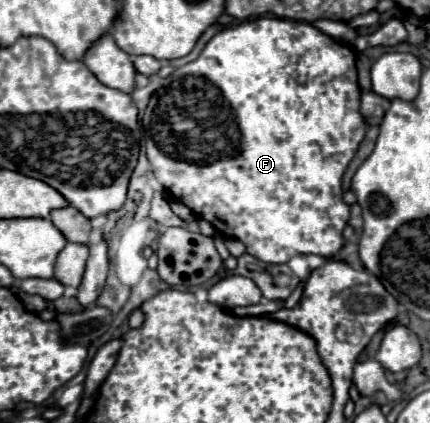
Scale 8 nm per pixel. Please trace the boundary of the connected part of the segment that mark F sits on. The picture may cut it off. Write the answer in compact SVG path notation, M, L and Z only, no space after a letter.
M258 17L252 21L240 23L236 27L218 31L208 41L208 45L204 47L204 51L200 53L196 61L174 69L174 73L168 77L168 83L150 97L150 103L142 117L142 125L146 131L146 155L156 173L156 179L168 193L174 195L176 201L190 207L200 219L212 221L210 225L218 233L240 239L252 257L264 263L288 263L292 257L298 257L298 255L318 255L328 259L328 257L334 257L344 247L344 237L346 241L358 243L356 231L348 225L350 205L346 205L342 199L342 193L344 193L342 177L368 131L368 125L364 117L360 115L360 95L362 91L358 85L354 49L320 33L310 23L286 21L276 17Z

